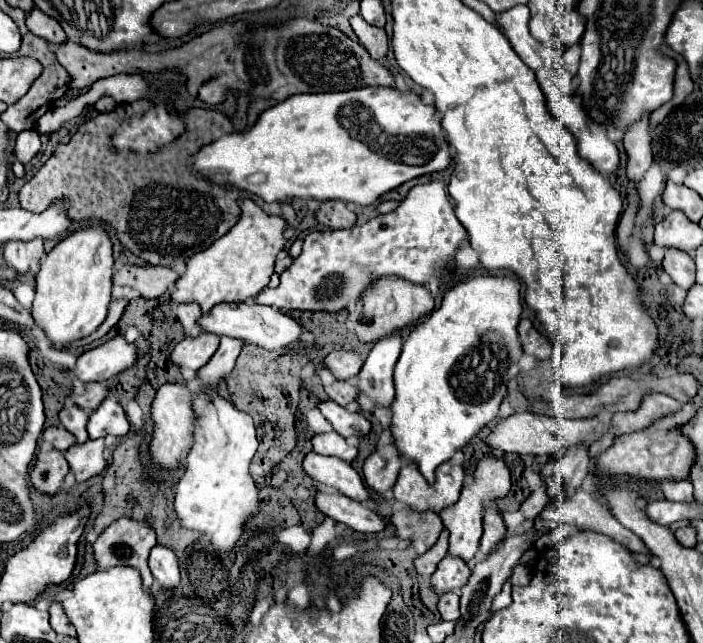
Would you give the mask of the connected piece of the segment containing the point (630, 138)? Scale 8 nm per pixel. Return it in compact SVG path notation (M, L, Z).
M642 118L640 122L628 128L628 132L624 134L624 148L628 152L628 168L626 168L628 178L630 182L638 184L652 162L648 118Z

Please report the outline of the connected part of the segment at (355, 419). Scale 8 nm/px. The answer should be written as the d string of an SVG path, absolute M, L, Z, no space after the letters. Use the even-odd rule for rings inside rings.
M332 400L320 402L318 410L334 426L334 430L344 438L348 438L348 436L366 436L370 432L370 422L360 412L348 412L342 406L334 404Z

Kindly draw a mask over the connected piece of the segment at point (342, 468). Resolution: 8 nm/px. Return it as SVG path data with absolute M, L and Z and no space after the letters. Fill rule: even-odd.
M308 452L304 456L302 468L310 478L346 494L352 500L366 500L368 498L368 490L360 478L360 474L348 462L342 462L332 456Z

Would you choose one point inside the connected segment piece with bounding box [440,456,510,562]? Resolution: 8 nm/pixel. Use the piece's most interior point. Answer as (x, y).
(492, 479)

